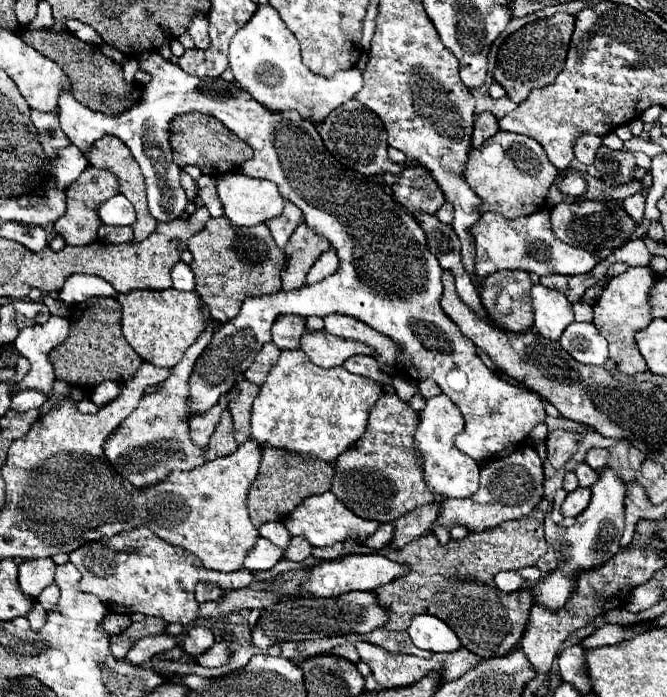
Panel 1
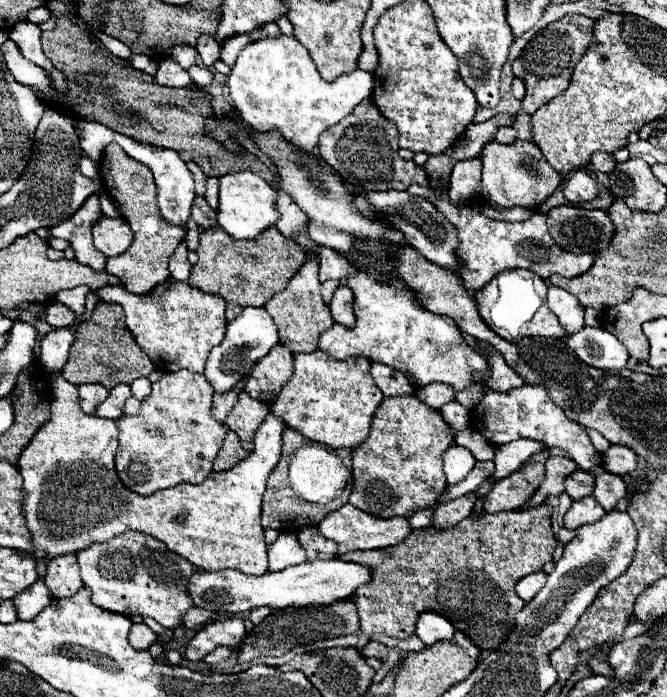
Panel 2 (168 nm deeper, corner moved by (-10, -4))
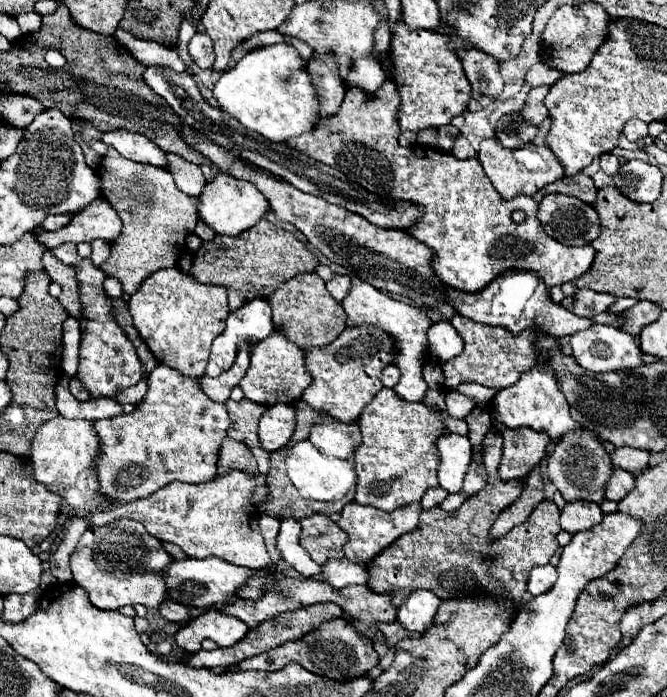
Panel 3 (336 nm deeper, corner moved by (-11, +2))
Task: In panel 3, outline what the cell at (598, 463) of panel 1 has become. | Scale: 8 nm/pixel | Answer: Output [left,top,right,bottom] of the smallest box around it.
[611,448,651,472]

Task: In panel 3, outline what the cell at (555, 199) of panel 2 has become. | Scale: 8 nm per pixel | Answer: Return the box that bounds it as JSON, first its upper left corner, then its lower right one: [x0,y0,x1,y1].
[533,172,597,204]

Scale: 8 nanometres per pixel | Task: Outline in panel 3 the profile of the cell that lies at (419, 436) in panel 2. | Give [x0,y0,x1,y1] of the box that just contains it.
[355,388,447,512]

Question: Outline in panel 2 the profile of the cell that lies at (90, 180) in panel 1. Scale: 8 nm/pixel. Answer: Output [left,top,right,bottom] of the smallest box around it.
[50,194,106,270]

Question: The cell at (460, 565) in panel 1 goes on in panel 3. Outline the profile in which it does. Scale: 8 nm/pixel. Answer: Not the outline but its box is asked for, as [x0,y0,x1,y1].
[369,430,561,604]

